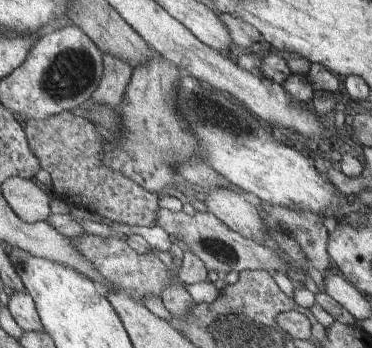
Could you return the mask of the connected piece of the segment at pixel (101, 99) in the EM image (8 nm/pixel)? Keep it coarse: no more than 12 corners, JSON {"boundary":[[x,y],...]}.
{"boundary":[[104,55],[104,75],[91,101],[115,111],[133,68]]}

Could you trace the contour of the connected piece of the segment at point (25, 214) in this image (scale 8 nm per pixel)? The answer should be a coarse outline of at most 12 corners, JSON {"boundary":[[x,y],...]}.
{"boundary":[[10,177],[1,192],[27,223],[46,221],[51,199],[35,180]]}

